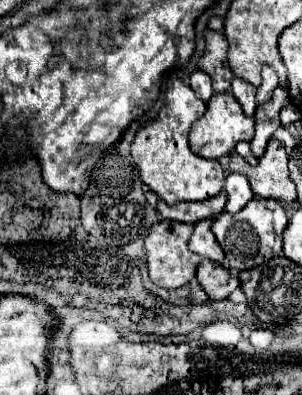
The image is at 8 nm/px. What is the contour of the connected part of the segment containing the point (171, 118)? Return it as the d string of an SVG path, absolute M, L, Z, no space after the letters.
M173 78L165 90L165 104L159 118L141 128L131 146L131 156L139 170L139 178L147 184L161 200L175 204L181 200L205 200L217 196L223 190L225 172L217 160L195 156L189 150L189 130L205 114L205 102L185 86L179 78Z

